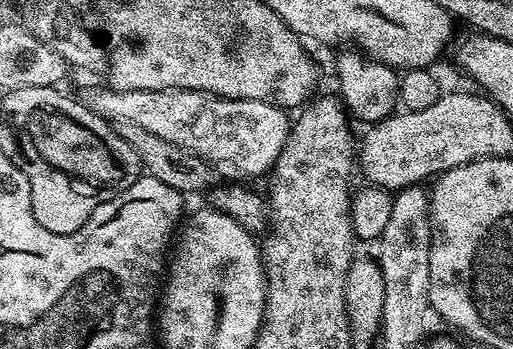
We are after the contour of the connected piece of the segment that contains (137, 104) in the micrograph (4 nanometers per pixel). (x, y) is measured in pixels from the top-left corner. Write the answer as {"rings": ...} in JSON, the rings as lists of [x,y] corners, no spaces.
{"rings":[[[96,88],[87,105],[108,118],[138,124],[169,143],[180,144],[211,164],[228,164],[244,176],[267,175],[288,140],[292,121],[283,107],[247,98],[217,98],[194,89]]]}

